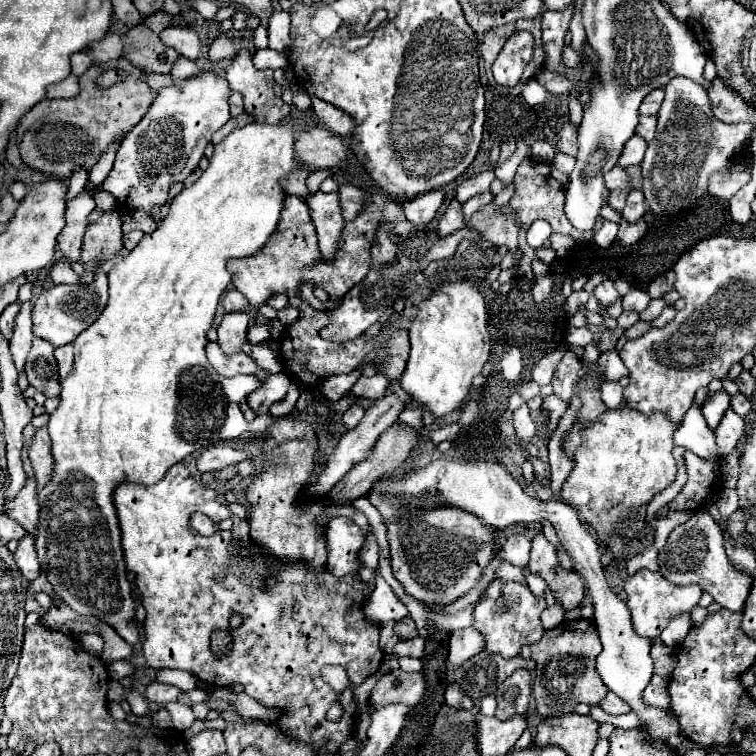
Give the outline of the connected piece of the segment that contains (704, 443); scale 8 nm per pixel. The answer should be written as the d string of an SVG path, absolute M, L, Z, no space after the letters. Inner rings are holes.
M697 402L689 408L685 418L681 420L675 432L675 444L685 446L687 450L695 452L705 460L713 460L713 462L719 460L715 448L715 434L709 426L705 426L705 416Z

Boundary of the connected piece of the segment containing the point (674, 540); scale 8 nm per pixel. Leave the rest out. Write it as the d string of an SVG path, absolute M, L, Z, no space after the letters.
M697 512L691 516L689 522L677 526L665 544L665 550L659 554L659 570L661 574L677 584L699 584L703 592L709 592L717 604L721 604L725 610L741 612L745 608L745 600L751 592L753 578L749 578L747 572L741 572L733 568L729 562L725 548L723 548L723 536L717 522L709 522L707 512Z

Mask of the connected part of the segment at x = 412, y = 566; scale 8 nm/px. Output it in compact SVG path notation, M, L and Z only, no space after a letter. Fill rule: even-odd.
M437 506L397 522L399 524L387 524L393 574L405 592L423 604L447 606L455 602L479 582L483 568L497 552L493 532L477 516L461 508Z

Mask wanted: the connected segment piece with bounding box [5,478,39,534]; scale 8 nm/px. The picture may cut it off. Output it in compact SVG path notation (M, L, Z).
M27 478L25 488L21 488L21 492L13 500L9 500L9 504L5 504L7 516L17 520L31 534L35 534L39 520L39 504L37 504L35 488L37 488L35 478Z

